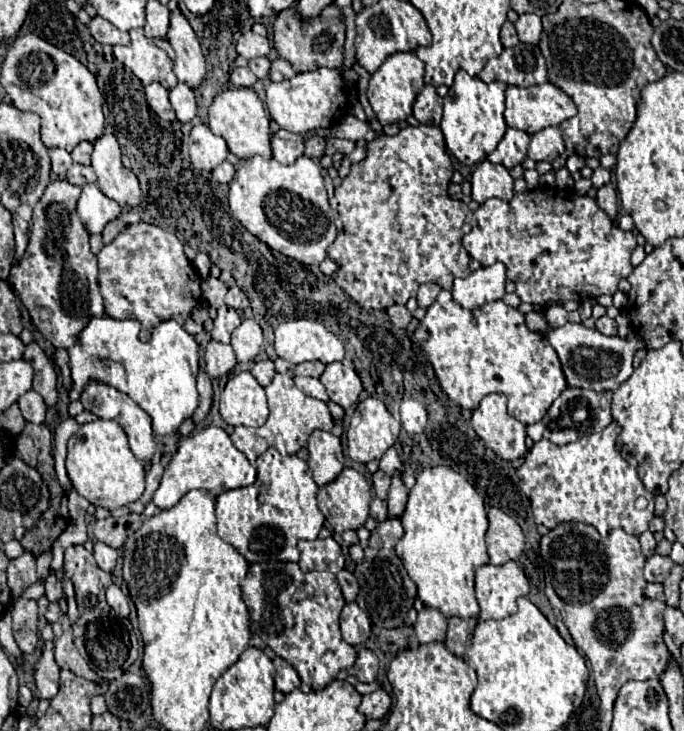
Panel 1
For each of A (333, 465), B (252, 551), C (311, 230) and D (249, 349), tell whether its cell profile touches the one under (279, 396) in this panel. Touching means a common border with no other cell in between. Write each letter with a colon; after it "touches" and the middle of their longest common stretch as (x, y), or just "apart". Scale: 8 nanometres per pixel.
A: touches (316, 429)
B: touches (275, 449)
C: apart
D: apart

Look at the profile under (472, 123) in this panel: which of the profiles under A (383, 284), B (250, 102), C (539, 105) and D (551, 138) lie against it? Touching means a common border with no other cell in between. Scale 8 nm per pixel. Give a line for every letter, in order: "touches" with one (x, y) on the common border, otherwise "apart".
A: touches (445, 144)
B: apart
C: touches (504, 107)
D: apart

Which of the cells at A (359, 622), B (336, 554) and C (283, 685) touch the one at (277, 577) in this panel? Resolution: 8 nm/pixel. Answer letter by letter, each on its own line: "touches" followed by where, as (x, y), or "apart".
A: touches (340, 630)
B: touches (315, 569)
C: touches (291, 665)

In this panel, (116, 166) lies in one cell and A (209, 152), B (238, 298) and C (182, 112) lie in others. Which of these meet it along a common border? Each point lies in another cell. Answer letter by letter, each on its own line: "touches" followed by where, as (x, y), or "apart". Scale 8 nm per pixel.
A: apart
B: apart
C: apart

